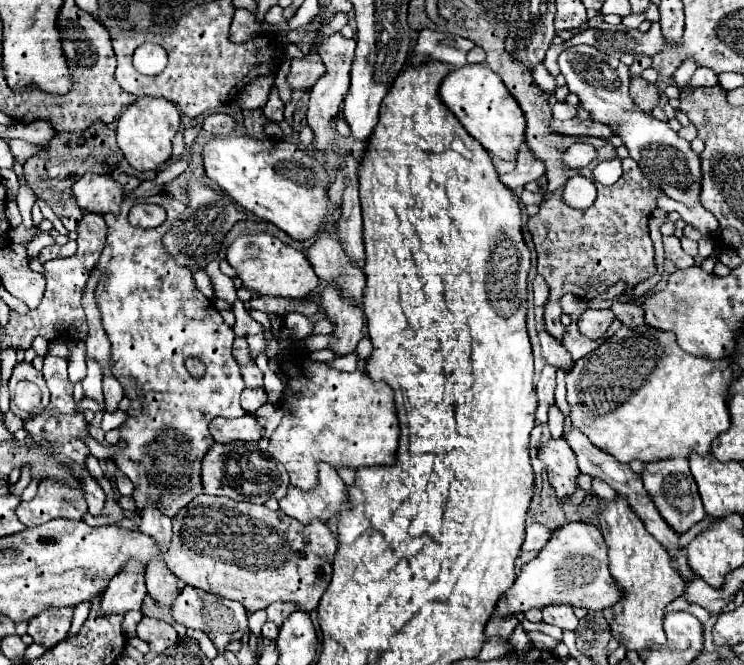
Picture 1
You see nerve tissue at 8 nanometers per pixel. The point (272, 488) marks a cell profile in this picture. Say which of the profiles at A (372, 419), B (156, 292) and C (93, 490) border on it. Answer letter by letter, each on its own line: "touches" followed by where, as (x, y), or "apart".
A: touches (281, 464)
B: touches (200, 467)
C: apart

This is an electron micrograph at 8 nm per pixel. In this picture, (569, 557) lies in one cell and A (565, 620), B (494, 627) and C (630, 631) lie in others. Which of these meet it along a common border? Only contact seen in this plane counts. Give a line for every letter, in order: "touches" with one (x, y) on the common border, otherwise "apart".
A: touches (558, 604)
B: touches (503, 616)
C: touches (608, 566)

